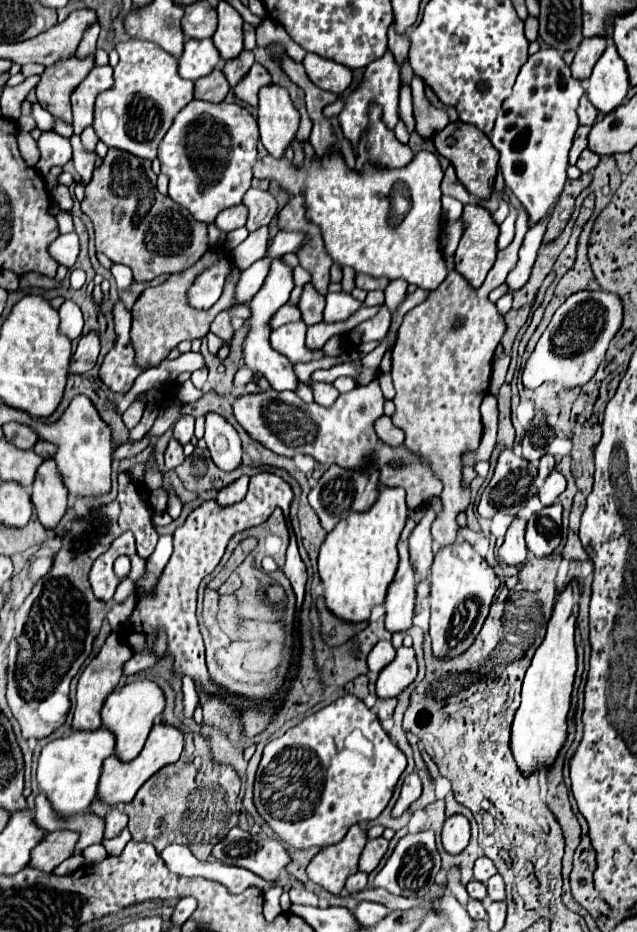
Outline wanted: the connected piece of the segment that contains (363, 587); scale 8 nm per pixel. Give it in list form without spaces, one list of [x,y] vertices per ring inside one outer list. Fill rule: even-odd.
[[[381,486],[379,498],[365,512],[351,512],[325,538],[319,550],[319,576],[325,584],[327,608],[343,620],[367,620],[371,608],[385,600],[389,582],[395,576],[399,554],[397,542],[409,518],[403,488]]]

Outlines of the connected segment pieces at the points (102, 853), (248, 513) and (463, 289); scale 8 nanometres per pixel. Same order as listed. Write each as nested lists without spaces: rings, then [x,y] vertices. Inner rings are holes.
[[[102,844],[88,846],[82,851],[82,855],[87,865],[98,864],[108,856]]]
[[[259,472],[251,476],[247,496],[241,502],[235,502],[231,506],[219,506],[215,500],[205,500],[201,506],[197,506],[185,520],[183,526],[179,526],[173,534],[175,552],[167,566],[163,568],[161,576],[157,578],[157,584],[151,592],[139,592],[137,604],[127,622],[123,622],[121,632],[127,638],[127,644],[133,652],[131,660],[123,664],[123,674],[137,674],[141,670],[153,668],[157,662],[163,662],[165,658],[173,658],[173,672],[179,676],[189,676],[205,696],[219,695],[221,700],[229,702],[235,708],[235,716],[239,718],[241,734],[245,738],[253,738],[261,734],[275,718],[277,710],[257,710],[249,706],[243,698],[231,700],[226,693],[219,692],[219,688],[211,681],[205,657],[205,647],[202,635],[198,627],[196,616],[197,592],[199,582],[203,576],[213,572],[213,568],[219,564],[229,538],[235,532],[241,532],[245,528],[257,526],[265,522],[275,508],[281,508],[285,516],[289,516],[289,506],[293,502],[293,488],[277,474],[273,472]],[[159,632],[165,632],[167,636],[167,652],[163,656],[157,656],[153,652],[155,640]]]
[[[505,186],[504,192],[510,198],[510,204],[517,208],[517,222],[515,222],[515,240],[509,244],[509,248],[499,250],[497,252],[497,260],[493,264],[493,268],[489,270],[485,282],[481,288],[473,288],[463,276],[459,276],[457,272],[449,272],[447,280],[429,294],[429,298],[415,306],[413,310],[409,310],[403,316],[403,322],[399,326],[397,332],[397,340],[395,346],[391,350],[393,354],[393,364],[391,364],[391,376],[393,376],[393,386],[395,386],[395,412],[391,416],[393,424],[397,428],[401,428],[405,432],[405,446],[407,450],[411,450],[413,454],[417,454],[425,464],[429,464],[429,468],[433,470],[433,474],[443,482],[443,492],[441,492],[441,502],[443,502],[443,512],[435,518],[433,526],[431,526],[431,534],[433,534],[433,542],[437,548],[445,548],[451,546],[455,542],[457,536],[457,512],[465,510],[469,504],[469,488],[461,488],[461,454],[467,450],[477,448],[477,444],[481,442],[481,434],[483,434],[483,424],[481,424],[481,414],[479,414],[479,406],[483,402],[483,398],[487,396],[489,390],[489,380],[491,380],[491,366],[493,366],[493,354],[495,348],[501,342],[501,336],[505,332],[505,318],[499,314],[497,306],[493,302],[489,302],[489,292],[493,288],[497,288],[499,284],[505,282],[505,278],[509,276],[509,272],[513,270],[513,266],[517,264],[517,252],[519,246],[523,244],[525,232],[529,228],[529,216],[525,214],[523,204],[517,200],[511,190]]]

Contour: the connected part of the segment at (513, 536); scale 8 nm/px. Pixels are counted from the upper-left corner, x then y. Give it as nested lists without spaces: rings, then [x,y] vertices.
[[[515,518],[505,534],[505,542],[499,548],[499,558],[509,566],[519,566],[527,560],[525,546],[525,520]]]

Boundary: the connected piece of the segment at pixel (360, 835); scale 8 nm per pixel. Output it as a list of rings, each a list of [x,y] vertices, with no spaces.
[[[351,826],[339,844],[323,848],[313,856],[307,866],[309,880],[331,894],[339,894],[345,888],[345,880],[357,872],[359,856],[365,844],[367,834],[359,826]]]

